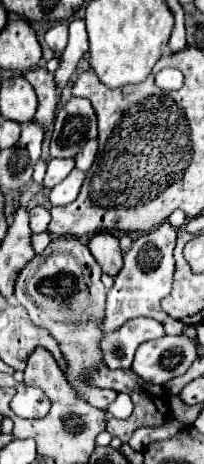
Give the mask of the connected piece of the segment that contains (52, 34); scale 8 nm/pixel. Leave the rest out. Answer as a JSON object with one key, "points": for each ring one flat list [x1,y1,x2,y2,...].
{"points":[[59,21,45,33,45,43,59,55,67,45,67,21]]}

